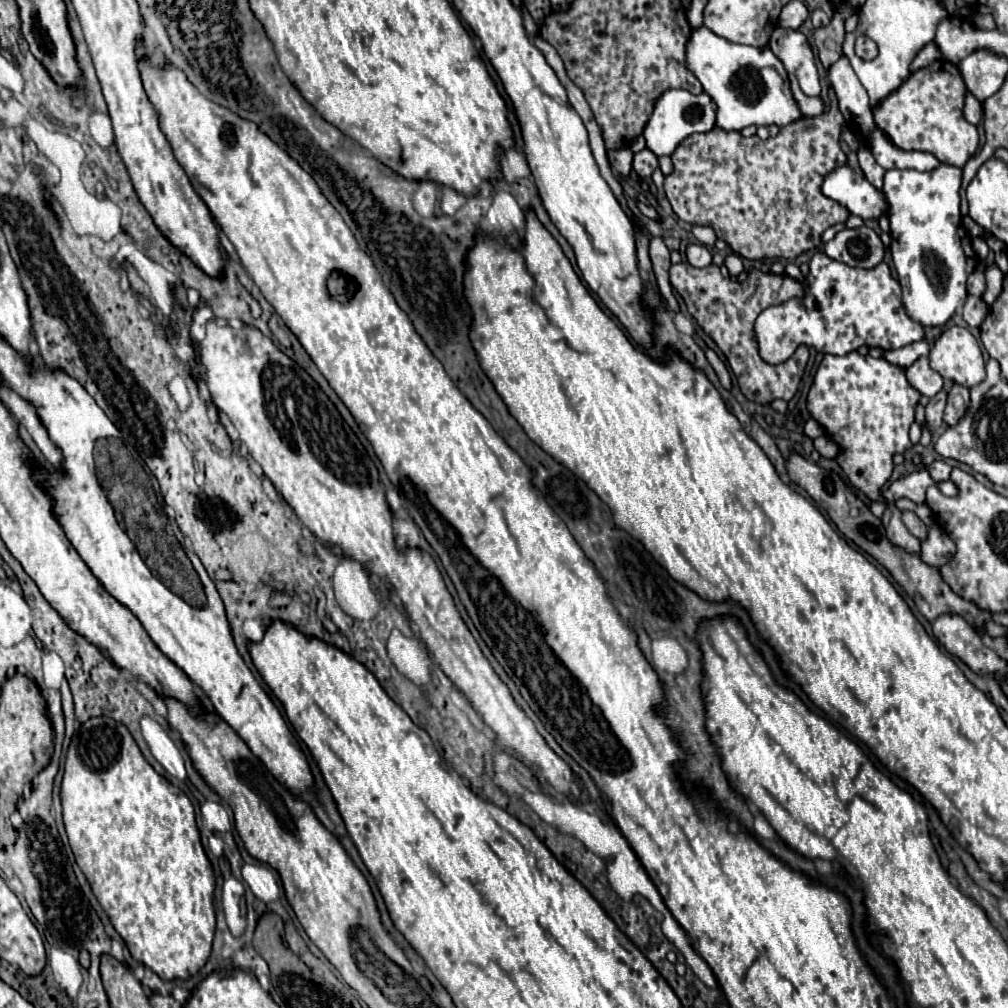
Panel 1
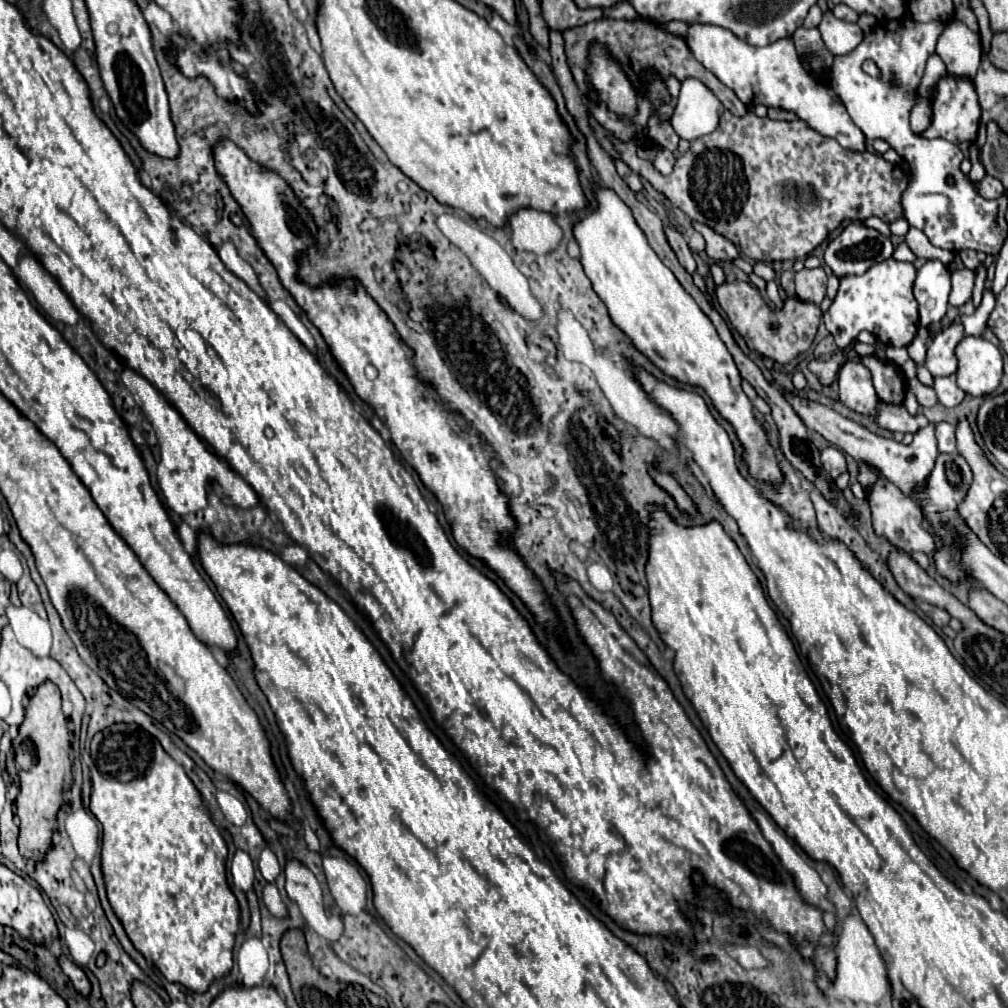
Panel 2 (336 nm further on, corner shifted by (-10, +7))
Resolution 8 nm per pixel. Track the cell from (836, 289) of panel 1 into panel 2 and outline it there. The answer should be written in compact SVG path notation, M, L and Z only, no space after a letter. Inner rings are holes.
M888 258L874 264L862 276L840 278L840 288L832 306L824 312L824 324L834 336L838 348L846 348L862 330L878 336L876 340L886 346L908 346L918 332L918 302L912 296L916 268L910 262Z

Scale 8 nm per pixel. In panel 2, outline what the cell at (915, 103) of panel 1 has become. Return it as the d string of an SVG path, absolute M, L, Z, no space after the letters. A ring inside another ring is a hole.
M944 76L938 80L934 94L932 94L932 122L930 126L920 134L924 138L944 138L954 144L960 142L976 142L978 124L980 124L980 102L976 96L976 88L970 78L964 76Z

